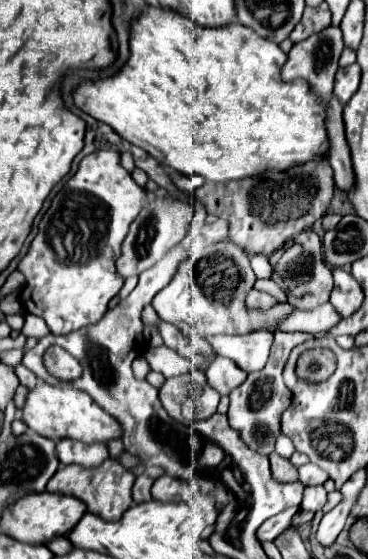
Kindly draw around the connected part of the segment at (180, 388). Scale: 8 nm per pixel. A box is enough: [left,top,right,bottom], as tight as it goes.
[160,370,220,424]

